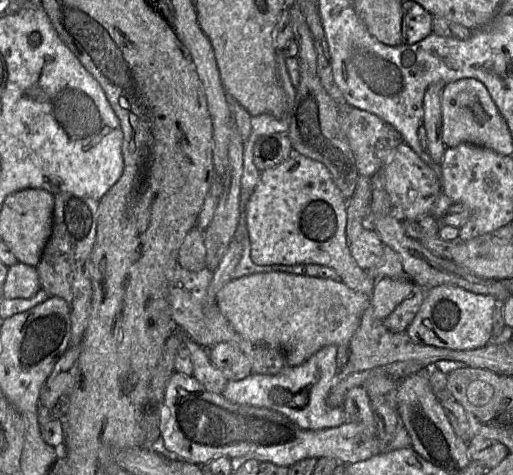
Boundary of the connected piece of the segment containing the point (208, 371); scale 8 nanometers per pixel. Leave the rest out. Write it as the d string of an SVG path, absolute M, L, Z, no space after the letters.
M184 336L184 345L190 352L193 363L193 376L209 391L222 394L228 379L212 364L208 356L208 349Z

